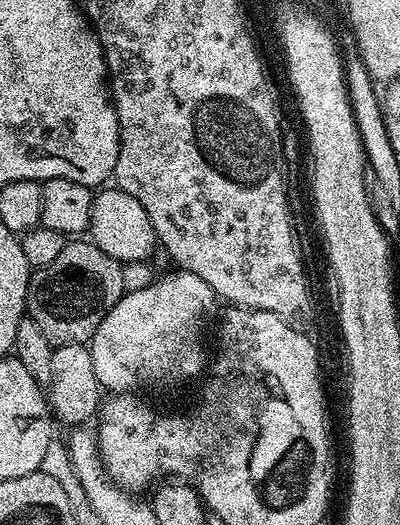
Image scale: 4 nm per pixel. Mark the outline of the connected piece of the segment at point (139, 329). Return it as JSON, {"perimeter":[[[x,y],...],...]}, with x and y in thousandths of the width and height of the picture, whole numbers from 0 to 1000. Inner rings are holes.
{"perimeter":[[[430,512],[410,522],[420,520],[403,531],[383,530],[365,550],[313,554],[285,589],[255,604],[255,619],[225,650],[235,718],[245,718],[253,739],[330,749],[338,737],[440,737],[503,720],[510,621],[545,570],[495,520]]]}

